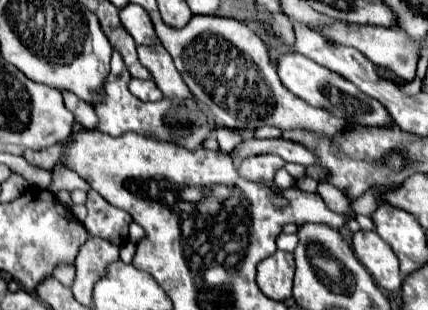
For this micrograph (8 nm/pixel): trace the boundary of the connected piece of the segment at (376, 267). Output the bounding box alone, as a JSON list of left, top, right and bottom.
[351,230,403,292]

